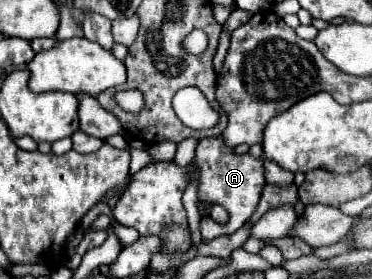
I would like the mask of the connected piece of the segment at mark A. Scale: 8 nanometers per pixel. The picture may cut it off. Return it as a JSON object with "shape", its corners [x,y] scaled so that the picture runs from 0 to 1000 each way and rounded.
{"shape":[[[551,495],[535,509],[535,523],[524,538],[519,595],[524,595],[524,616],[503,616],[503,638],[508,638],[508,652],[519,652],[530,631],[535,717],[562,724],[562,731],[594,731],[616,760],[616,796],[605,796],[605,803],[589,803],[567,778],[540,785],[535,824],[540,824],[546,860],[573,860],[583,846],[626,839],[632,824],[648,817],[653,796],[664,796],[664,781],[685,760],[685,746],[696,731],[702,681],[712,674],[707,573],[675,566],[669,552],[653,552],[653,559],[626,552],[626,538],[610,530],[594,495]]]}

